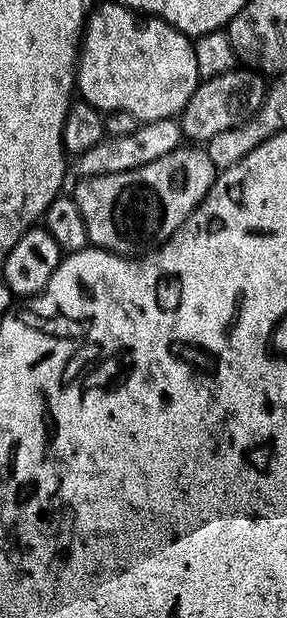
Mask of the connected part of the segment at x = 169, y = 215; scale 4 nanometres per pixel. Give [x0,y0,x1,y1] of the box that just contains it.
[72,147,215,258]

